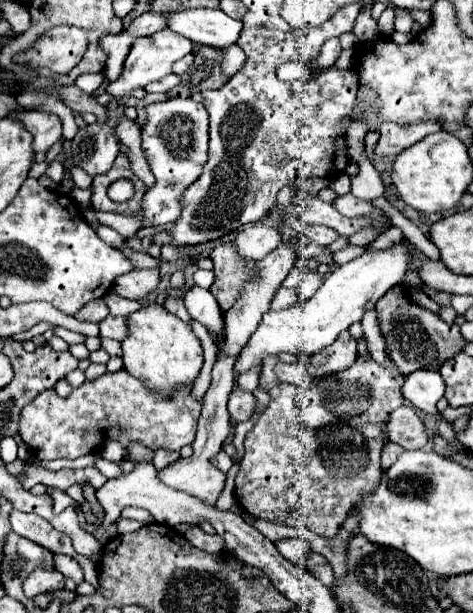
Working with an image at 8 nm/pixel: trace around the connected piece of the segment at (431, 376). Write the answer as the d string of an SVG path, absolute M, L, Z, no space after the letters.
M416 370L406 376L402 394L414 408L438 416L436 402L444 396L444 380L436 370Z

